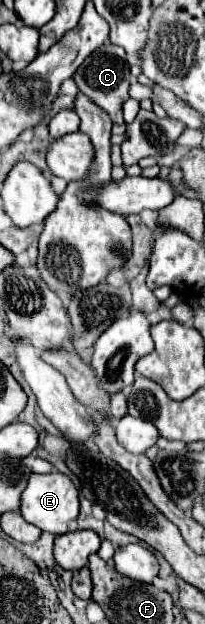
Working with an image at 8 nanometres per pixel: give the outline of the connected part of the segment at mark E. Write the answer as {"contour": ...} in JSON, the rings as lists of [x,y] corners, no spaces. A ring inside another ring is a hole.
{"contour":[[[61,472],[31,474],[27,488],[23,490],[23,496],[21,496],[21,516],[29,524],[59,536],[59,534],[67,532],[69,522],[75,520],[77,514],[79,514],[79,492],[73,486],[73,482],[69,480],[69,476],[65,476]]]}

